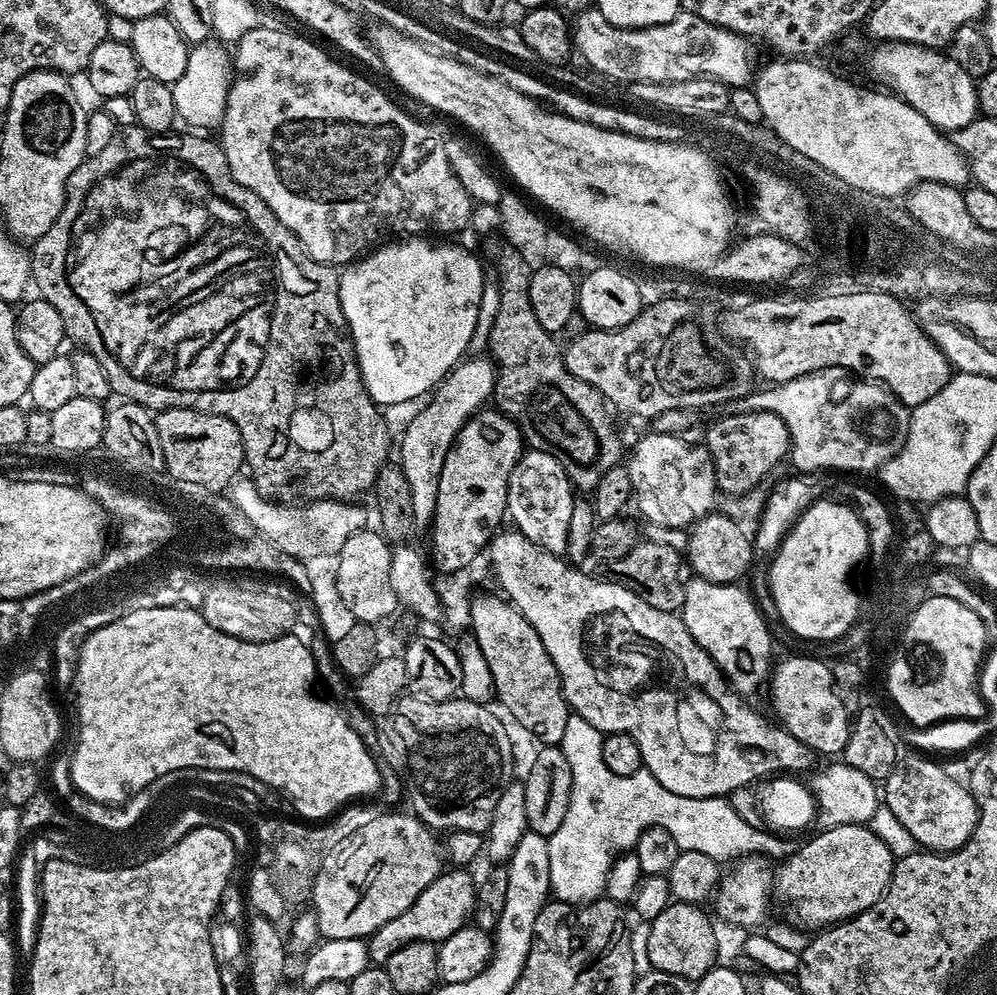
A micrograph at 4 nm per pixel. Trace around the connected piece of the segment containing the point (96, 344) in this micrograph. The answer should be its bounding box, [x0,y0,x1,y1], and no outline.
[34,254,202,414]

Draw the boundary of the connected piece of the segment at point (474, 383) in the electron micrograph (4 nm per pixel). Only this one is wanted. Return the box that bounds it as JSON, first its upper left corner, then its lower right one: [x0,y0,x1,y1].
[398,354,496,525]

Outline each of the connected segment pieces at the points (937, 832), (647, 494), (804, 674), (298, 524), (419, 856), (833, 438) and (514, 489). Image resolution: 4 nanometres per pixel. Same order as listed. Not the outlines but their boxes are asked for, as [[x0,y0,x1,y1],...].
[[882,754,980,852],[626,432,718,529],[770,655,850,758],[230,478,365,562],[310,810,442,940],[722,371,910,474],[508,451,574,556]]

